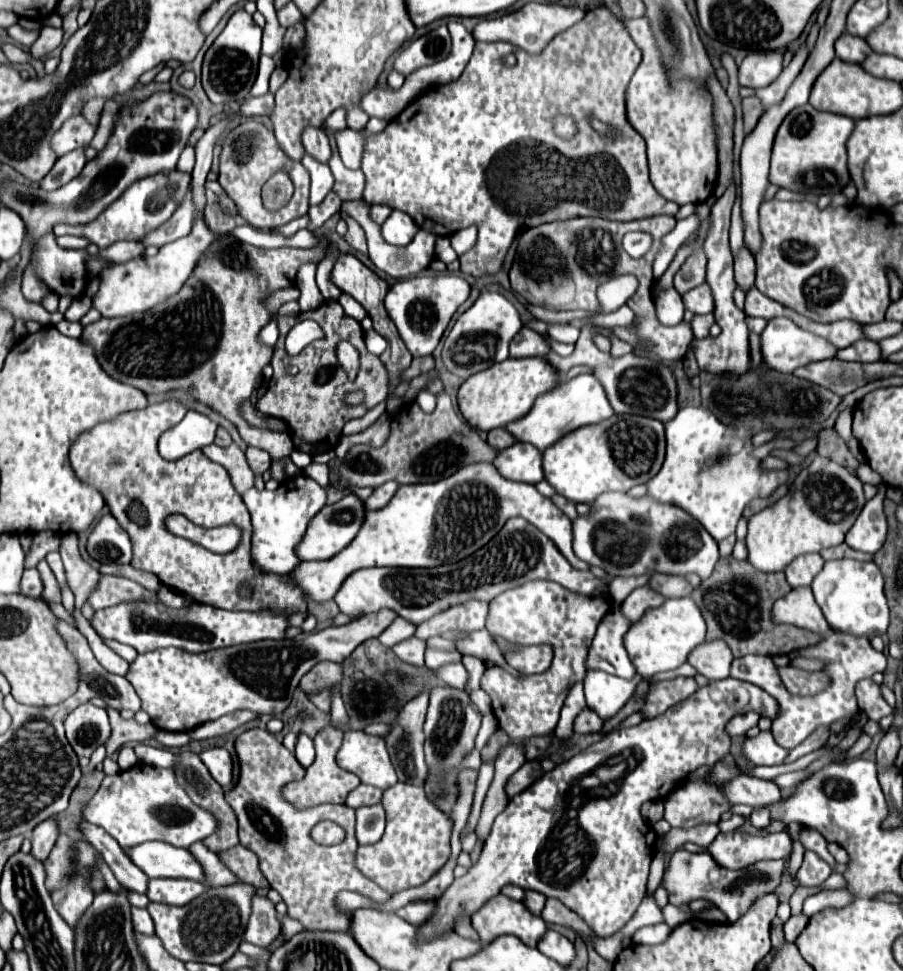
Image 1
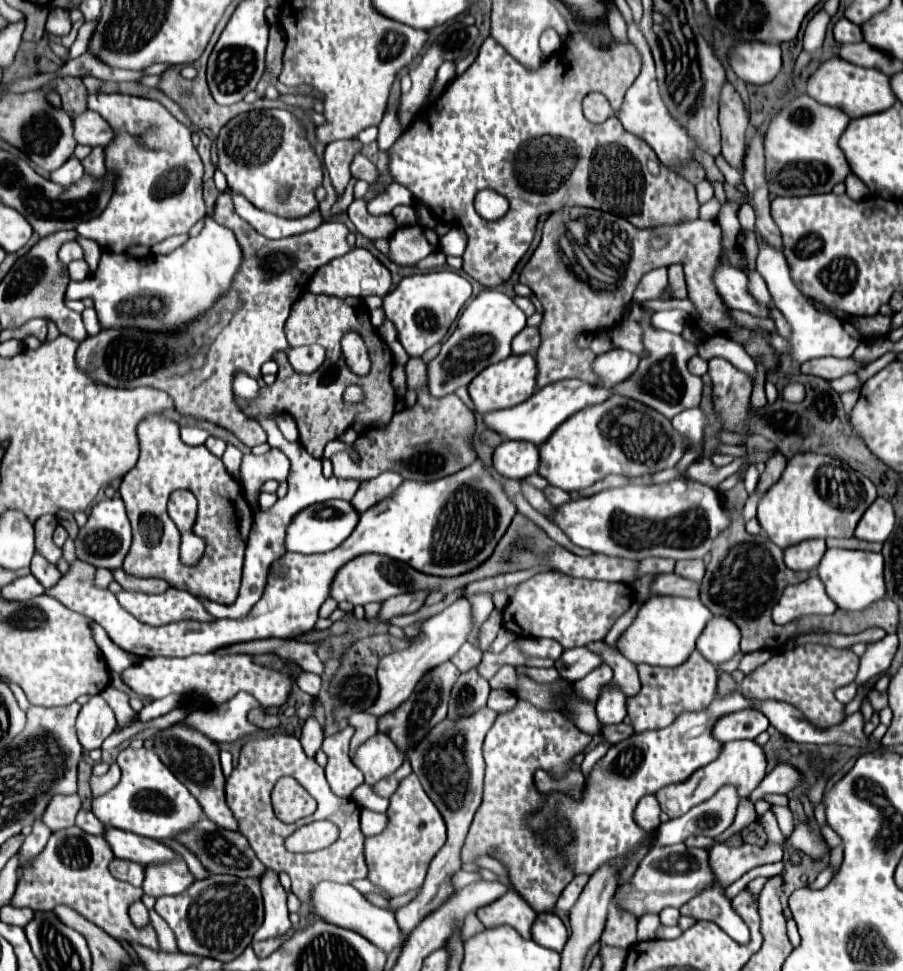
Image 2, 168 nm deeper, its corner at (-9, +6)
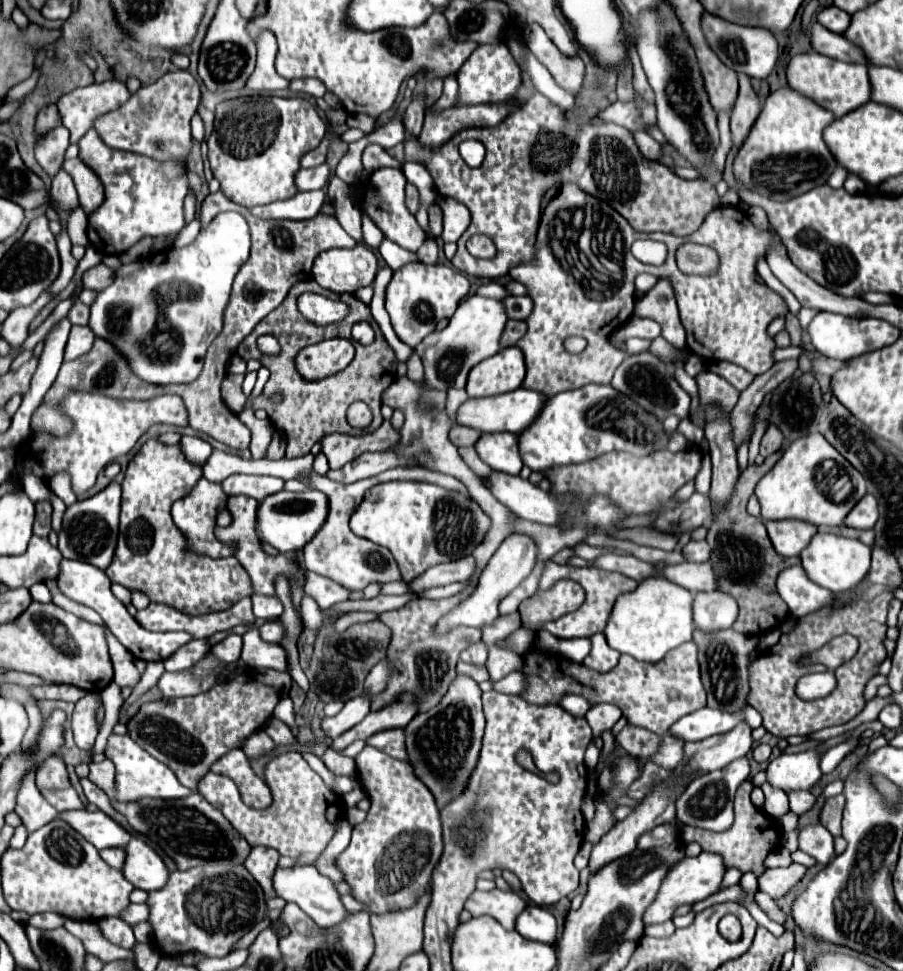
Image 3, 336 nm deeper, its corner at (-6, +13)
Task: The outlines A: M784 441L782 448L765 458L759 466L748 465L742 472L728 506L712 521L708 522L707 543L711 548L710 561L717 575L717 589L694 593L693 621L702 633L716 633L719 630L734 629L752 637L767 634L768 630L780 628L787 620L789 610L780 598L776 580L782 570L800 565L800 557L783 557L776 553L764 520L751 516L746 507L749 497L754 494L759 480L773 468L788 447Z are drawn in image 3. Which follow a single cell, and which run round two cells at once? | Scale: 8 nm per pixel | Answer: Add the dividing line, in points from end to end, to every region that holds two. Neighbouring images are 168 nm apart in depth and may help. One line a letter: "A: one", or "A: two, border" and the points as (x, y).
A: two, border (717, 589), (728, 593), (736, 602), (737, 614), (731, 624), (732, 628)

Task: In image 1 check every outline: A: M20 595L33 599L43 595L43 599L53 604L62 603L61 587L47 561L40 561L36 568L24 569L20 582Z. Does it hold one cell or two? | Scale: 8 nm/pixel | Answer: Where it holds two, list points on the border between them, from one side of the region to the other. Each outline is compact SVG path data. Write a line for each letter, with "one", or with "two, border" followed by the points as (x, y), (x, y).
A: two, border (36, 567), (42, 583), (42, 594)

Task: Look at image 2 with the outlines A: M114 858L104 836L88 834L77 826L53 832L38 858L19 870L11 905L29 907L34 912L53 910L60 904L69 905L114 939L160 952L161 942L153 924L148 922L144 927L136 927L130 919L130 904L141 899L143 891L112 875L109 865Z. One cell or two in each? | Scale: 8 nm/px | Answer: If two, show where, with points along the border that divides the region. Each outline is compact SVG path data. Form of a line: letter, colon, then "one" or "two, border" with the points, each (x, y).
A: one

